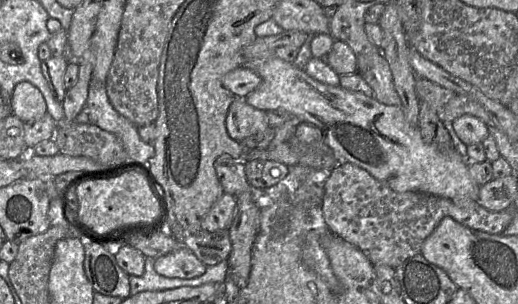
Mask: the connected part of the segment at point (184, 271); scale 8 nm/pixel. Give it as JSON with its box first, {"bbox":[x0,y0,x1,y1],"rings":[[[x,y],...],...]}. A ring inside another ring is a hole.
{"bbox":[154,247,207,279],"rings":[[[185,247],[156,258],[154,269],[168,278],[193,279],[203,275],[207,266]]]}

